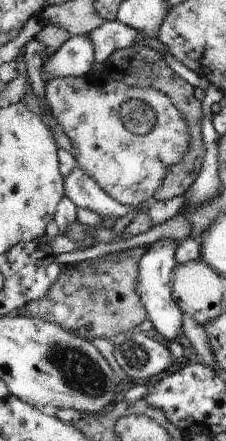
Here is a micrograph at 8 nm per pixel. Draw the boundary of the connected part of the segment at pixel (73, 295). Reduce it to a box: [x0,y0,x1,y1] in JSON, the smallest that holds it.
[16,245,147,341]

